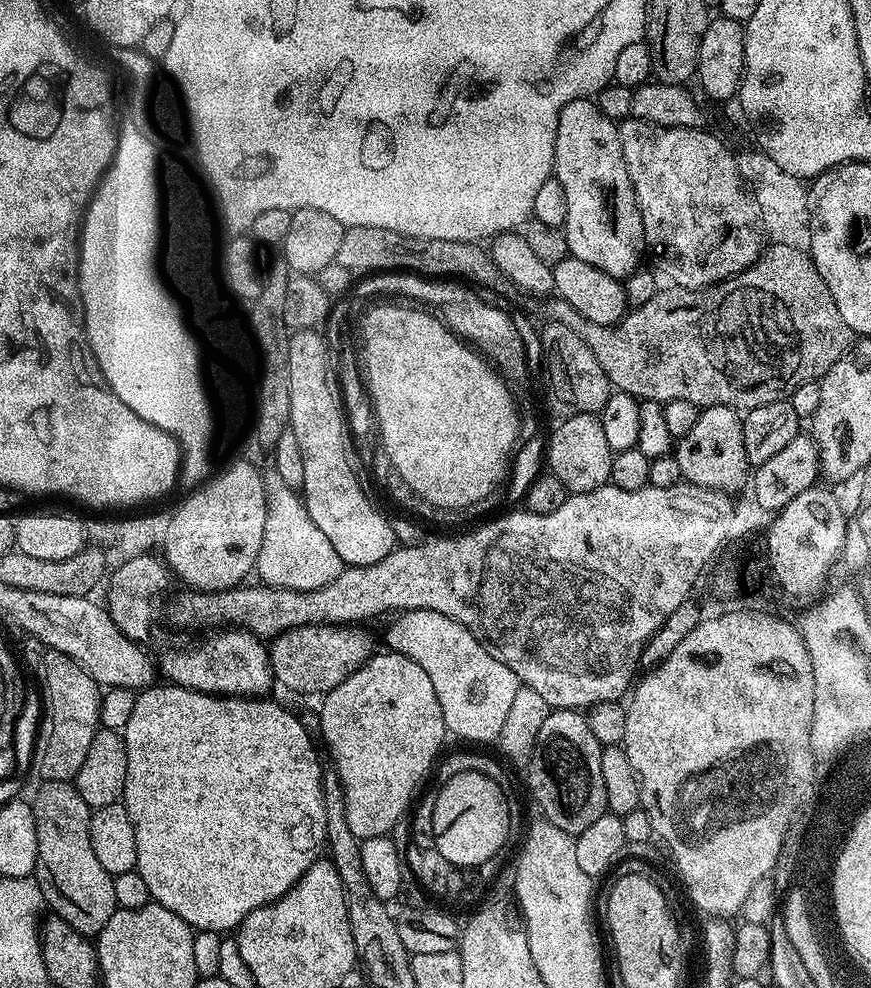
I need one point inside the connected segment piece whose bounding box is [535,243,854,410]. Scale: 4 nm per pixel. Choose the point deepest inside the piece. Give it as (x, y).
(745, 342)

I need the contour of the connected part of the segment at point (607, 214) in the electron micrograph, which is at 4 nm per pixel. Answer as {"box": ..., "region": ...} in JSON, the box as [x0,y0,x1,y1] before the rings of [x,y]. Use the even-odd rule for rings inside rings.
{"box":[554,99,646,281],"region":[[[591,99],[575,100],[562,110],[558,118],[558,134],[554,142],[554,178],[566,190],[566,218],[563,222],[568,254],[610,274],[618,281],[632,275],[641,267],[640,259],[646,256],[642,214],[622,158],[620,129],[617,121],[606,118]]]}

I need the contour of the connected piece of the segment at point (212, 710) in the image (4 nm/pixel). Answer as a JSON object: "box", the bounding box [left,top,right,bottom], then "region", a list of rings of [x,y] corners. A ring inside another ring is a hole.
{"box":[122,682,328,934],"region":[[[164,682],[164,685],[162,684],[163,683],[159,686],[145,688],[137,695],[136,701],[134,702],[134,710],[130,710],[130,718],[126,722],[126,726],[122,729],[124,745],[126,746],[126,782],[124,783],[122,803],[125,810],[128,811],[128,817],[133,826],[134,842],[136,843],[136,867],[134,871],[140,875],[142,882],[146,882],[146,890],[148,891],[149,897],[151,897],[155,903],[166,906],[166,910],[178,914],[178,918],[185,920],[193,930],[228,934],[233,930],[239,929],[241,922],[246,918],[246,914],[250,914],[254,910],[258,910],[262,906],[274,902],[282,894],[286,894],[296,885],[298,878],[302,878],[304,871],[321,855],[328,834],[326,830],[326,810],[324,809],[324,788],[321,784],[322,767],[320,768],[320,760],[316,757],[316,750],[312,746],[312,740],[308,737],[307,732],[288,714],[282,705],[275,704],[272,698],[229,698],[226,696],[213,696],[204,692],[196,692],[193,688],[181,688],[180,685],[171,682]]]}

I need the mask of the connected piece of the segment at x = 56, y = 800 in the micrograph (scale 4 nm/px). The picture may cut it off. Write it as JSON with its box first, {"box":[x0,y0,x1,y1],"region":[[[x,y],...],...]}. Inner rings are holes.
{"box":[30,780,117,938],"region":[[[40,780],[37,785],[36,793],[30,796],[34,834],[38,838],[38,854],[34,873],[36,885],[39,886],[40,892],[44,896],[45,905],[49,909],[52,907],[51,911],[55,915],[62,917],[78,934],[95,938],[104,929],[106,922],[110,922],[117,907],[112,876],[106,870],[102,870],[102,864],[98,862],[98,856],[94,854],[94,848],[90,842],[89,806],[86,802],[82,802],[75,785],[67,780]]]}

